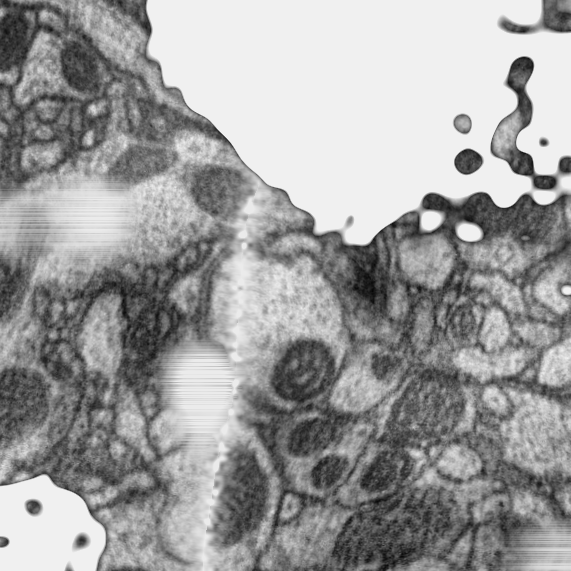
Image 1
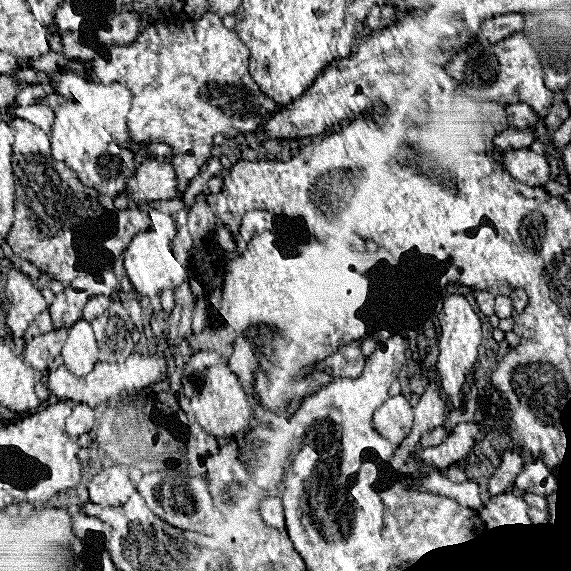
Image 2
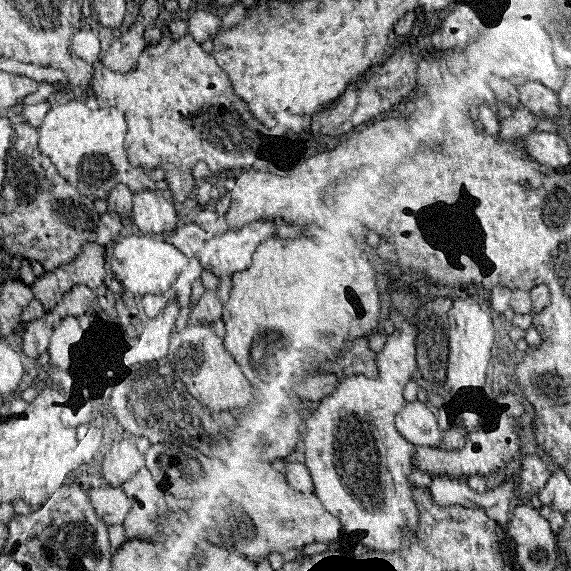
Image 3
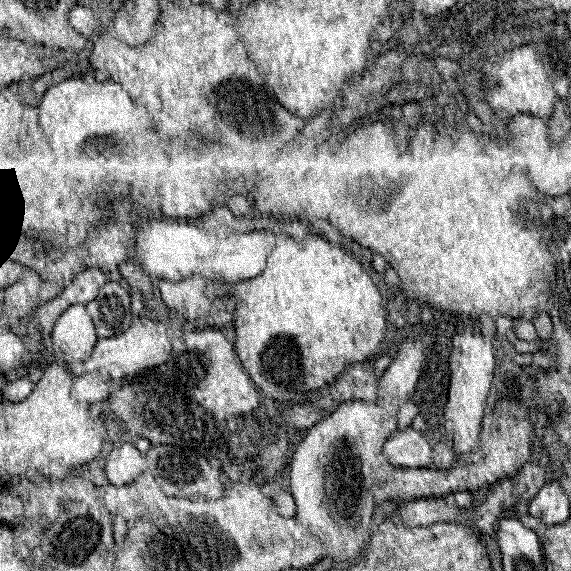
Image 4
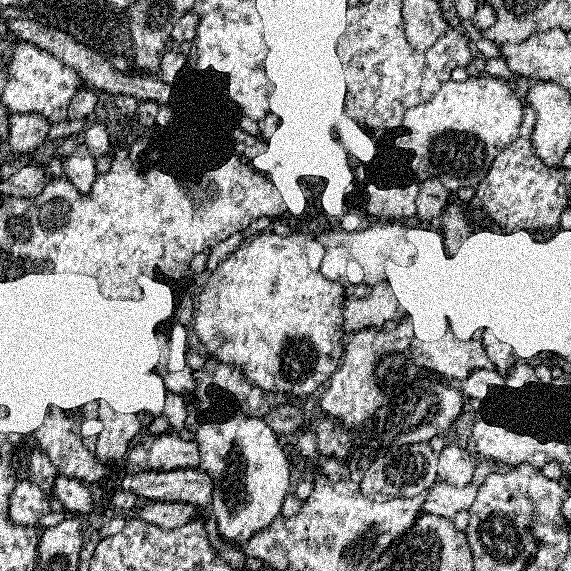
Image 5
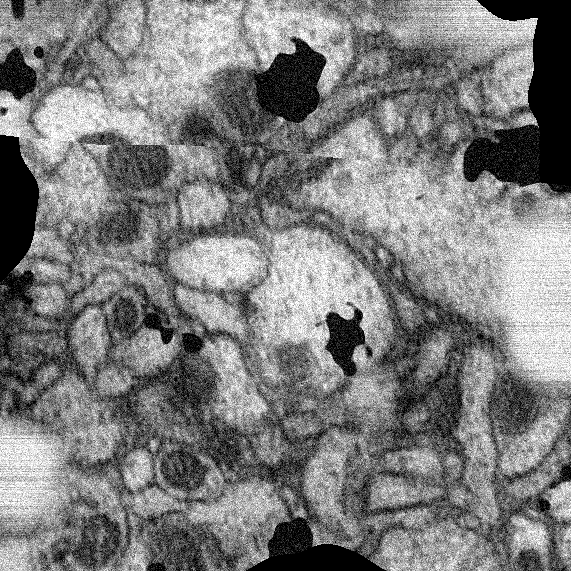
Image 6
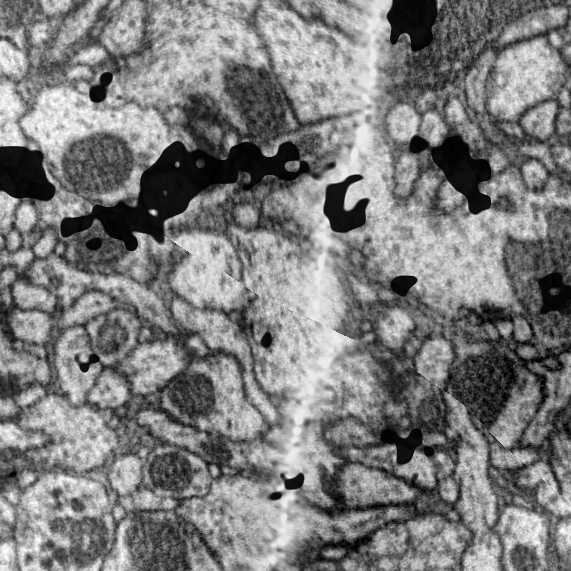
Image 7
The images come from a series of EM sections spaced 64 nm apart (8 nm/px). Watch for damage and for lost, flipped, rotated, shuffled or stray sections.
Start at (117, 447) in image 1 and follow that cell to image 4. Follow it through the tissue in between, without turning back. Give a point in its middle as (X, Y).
(443, 456)

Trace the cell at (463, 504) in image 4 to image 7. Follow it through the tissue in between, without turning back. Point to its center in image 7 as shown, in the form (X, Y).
(449, 489)

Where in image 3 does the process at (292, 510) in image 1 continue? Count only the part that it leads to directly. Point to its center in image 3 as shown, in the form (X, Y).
(298, 477)

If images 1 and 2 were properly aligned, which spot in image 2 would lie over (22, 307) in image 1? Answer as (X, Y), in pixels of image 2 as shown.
(536, 300)

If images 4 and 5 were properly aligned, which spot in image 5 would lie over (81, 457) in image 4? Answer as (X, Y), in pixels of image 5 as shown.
(498, 457)

